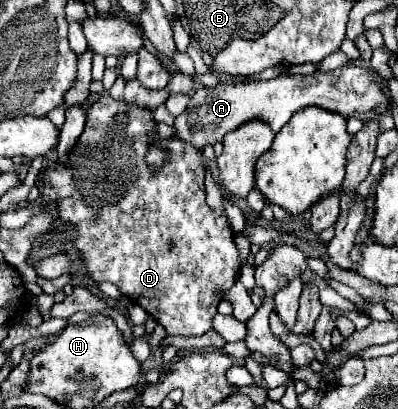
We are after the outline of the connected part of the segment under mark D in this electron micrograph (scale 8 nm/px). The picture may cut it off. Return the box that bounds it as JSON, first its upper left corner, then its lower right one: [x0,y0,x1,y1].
[39,96,243,336]

